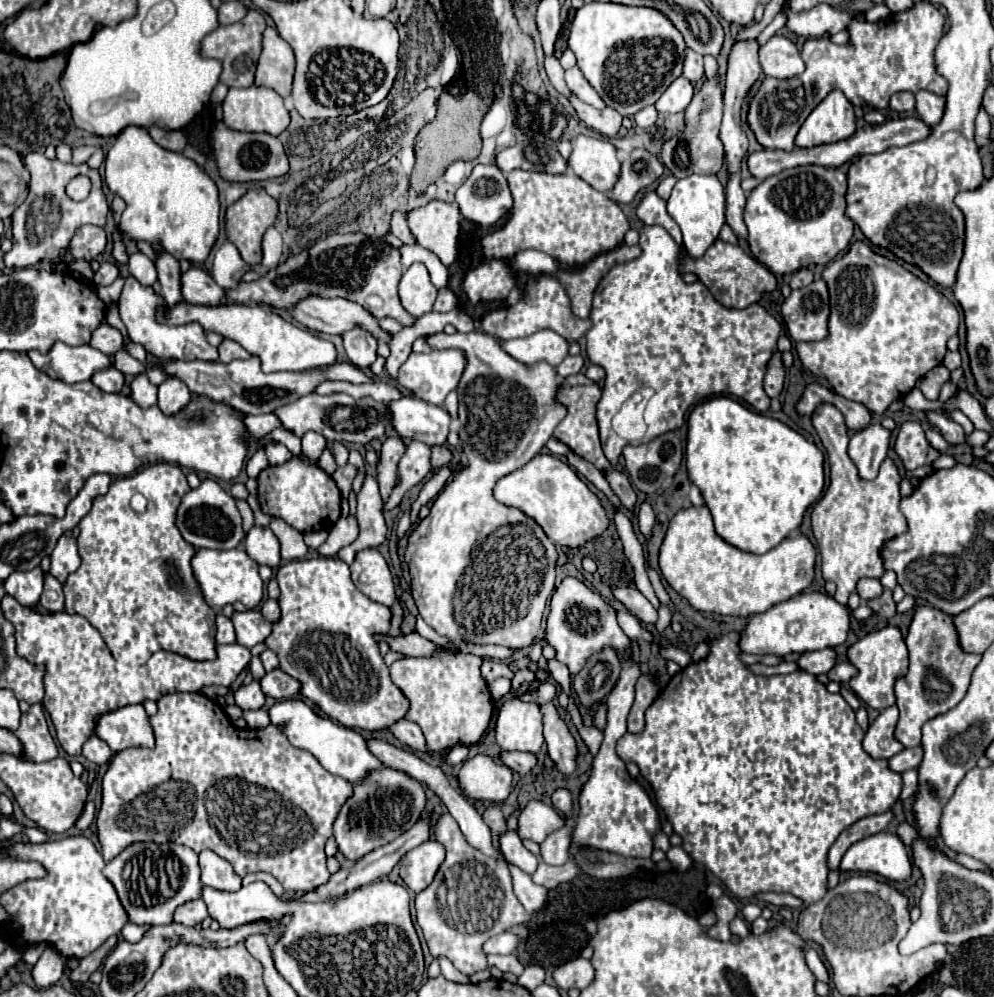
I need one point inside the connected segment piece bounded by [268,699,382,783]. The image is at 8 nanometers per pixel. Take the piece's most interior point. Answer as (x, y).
(342, 751)

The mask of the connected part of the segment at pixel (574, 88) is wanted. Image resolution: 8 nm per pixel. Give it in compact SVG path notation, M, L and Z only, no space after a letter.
M578 67L568 69L566 75L564 75L564 79L566 79L566 85L570 87L570 91L574 95L578 95L584 103L588 103L588 105L592 105L596 109L606 109L606 103L600 99L600 95L596 93L596 89L584 79L584 75L582 75L582 71Z

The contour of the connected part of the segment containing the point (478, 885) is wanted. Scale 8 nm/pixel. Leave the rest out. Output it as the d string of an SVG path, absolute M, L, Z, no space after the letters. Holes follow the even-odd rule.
M448 813L438 817L434 825L434 837L446 847L446 879L434 879L432 885L416 895L416 921L422 927L432 957L444 955L458 971L470 975L488 967L486 955L482 953L482 943L492 935L526 923L530 915L512 893L512 881L506 863L486 857L478 849L470 847L458 823ZM452 867L462 869L450 871Z

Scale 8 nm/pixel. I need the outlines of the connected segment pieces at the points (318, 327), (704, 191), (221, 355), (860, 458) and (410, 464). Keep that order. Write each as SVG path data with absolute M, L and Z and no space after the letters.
M306 297L290 311L290 317L294 317L312 331L328 335L342 335L354 327L362 327L374 333L380 343L388 345L392 341L392 333L384 331L372 313L362 309L362 305L342 297Z
M690 175L674 185L672 195L668 199L668 213L682 229L684 249L688 257L692 259L702 257L706 249L718 239L718 233L724 225L724 209L726 209L724 187L720 185L716 175Z
M224 339L218 345L218 361L216 363L230 363L232 359L248 359L248 357L250 357L250 353L244 351L242 345L238 345L232 339Z
M868 425L850 437L848 457L854 461L858 475L864 481L870 481L878 475L878 467L888 453L888 443L890 431L882 425Z
M412 441L404 457L400 459L398 473L402 473L402 481L398 481L384 509L394 509L402 501L404 493L412 489L416 483L420 483L430 473L430 447L420 441Z

